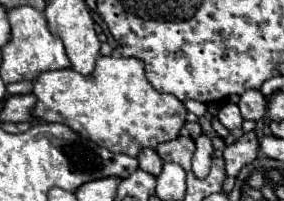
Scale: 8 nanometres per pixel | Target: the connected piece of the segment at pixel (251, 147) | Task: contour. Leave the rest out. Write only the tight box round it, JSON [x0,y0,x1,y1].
[223,131,259,177]

